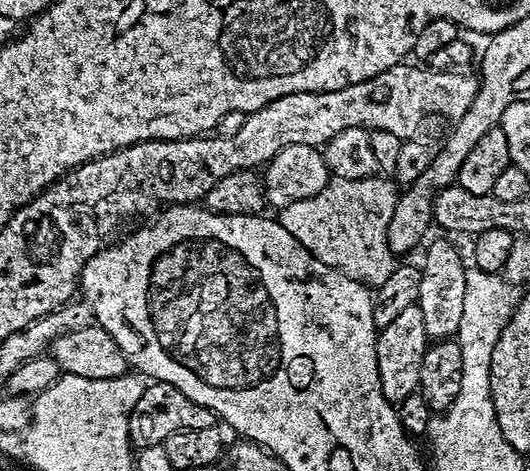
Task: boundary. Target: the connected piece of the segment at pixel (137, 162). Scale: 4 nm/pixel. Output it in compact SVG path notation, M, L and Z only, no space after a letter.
M404 62L393 65L375 77L359 84L348 85L339 90L305 91L303 93L289 93L273 100L261 109L252 111L239 131L232 138L218 134L207 134L196 138L185 139L153 139L137 142L135 145L125 146L122 150L101 155L85 162L76 169L70 170L64 177L57 179L32 201L23 207L18 207L20 214L29 214L29 210L37 210L41 206L41 218L53 217L60 226L69 226L73 230L73 221L85 222L85 226L77 226L81 234L77 234L77 244L98 249L99 241L106 232L111 231L121 218L133 214L147 212L152 202L160 205L190 205L206 199L207 194L225 176L237 171L258 169L270 162L283 148L293 145L311 145L324 147L335 136L347 128L363 127L366 130L379 130L395 133L403 140L413 137L422 124L426 114L440 114L449 122L462 118L475 98L479 80L476 75L469 75L464 71L434 70L430 67Z

